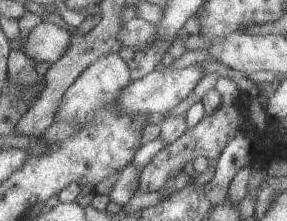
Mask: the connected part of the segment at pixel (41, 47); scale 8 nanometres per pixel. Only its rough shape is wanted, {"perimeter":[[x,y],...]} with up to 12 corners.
{"perimeter":[[47,21],[22,43],[34,61],[57,62],[72,34]]}

